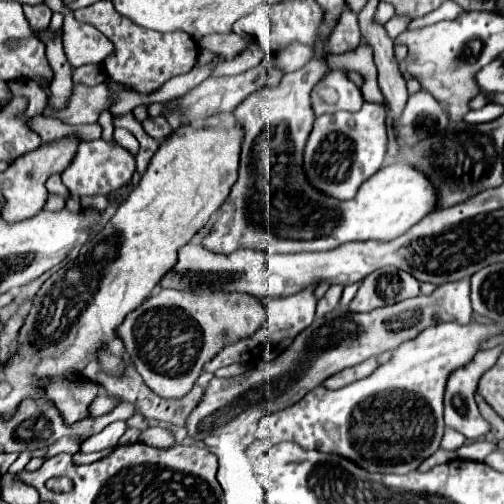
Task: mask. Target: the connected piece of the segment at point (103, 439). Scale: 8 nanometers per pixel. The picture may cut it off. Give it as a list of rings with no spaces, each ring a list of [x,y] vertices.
[[[112,422],[104,432],[92,436],[90,440],[86,440],[80,448],[80,452],[98,452],[98,450],[106,450],[110,446],[116,446],[120,436],[126,430],[126,422]]]

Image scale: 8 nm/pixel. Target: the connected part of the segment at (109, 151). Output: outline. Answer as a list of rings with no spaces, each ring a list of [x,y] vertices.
[[[92,140],[82,142],[78,146],[78,152],[72,160],[72,164],[62,172],[62,182],[70,190],[72,198],[84,198],[84,196],[98,196],[98,194],[110,194],[110,190],[116,190],[124,186],[136,170],[134,154],[122,148],[118,142],[110,140]]]

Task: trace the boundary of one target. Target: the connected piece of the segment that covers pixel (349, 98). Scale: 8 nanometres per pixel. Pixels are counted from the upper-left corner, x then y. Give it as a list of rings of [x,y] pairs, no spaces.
[[[330,70],[312,90],[314,114],[326,112],[358,112],[364,104],[360,88],[346,78],[346,70]]]

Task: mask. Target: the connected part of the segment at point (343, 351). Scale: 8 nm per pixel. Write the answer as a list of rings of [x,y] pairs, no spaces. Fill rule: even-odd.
[[[456,280],[456,282],[448,282],[442,284],[434,290],[432,296],[416,296],[416,298],[408,298],[404,302],[396,302],[392,306],[382,306],[376,308],[372,312],[366,314],[352,314],[352,312],[344,312],[338,314],[334,318],[332,314],[326,314],[322,318],[316,318],[306,330],[302,330],[294,342],[274,360],[270,362],[260,362],[256,368],[240,374],[240,376],[230,376],[230,378],[212,378],[210,384],[206,386],[200,402],[194,406],[194,410],[190,412],[190,416],[186,418],[186,430],[188,436],[196,442],[204,442],[208,436],[216,434],[224,434],[224,432],[234,432],[240,428],[246,428],[254,422],[258,422],[262,416],[268,416],[276,410],[284,410],[292,404],[296,404],[304,394],[308,394],[310,390],[314,390],[316,386],[320,386],[326,378],[330,378],[332,374],[348,368],[348,366],[356,366],[360,362],[364,362],[370,356],[378,356],[386,350],[394,350],[398,348],[402,342],[416,338],[424,328],[432,326],[432,324],[440,324],[440,322],[458,322],[458,324],[468,324],[472,320],[472,306],[470,306],[470,280]]]

